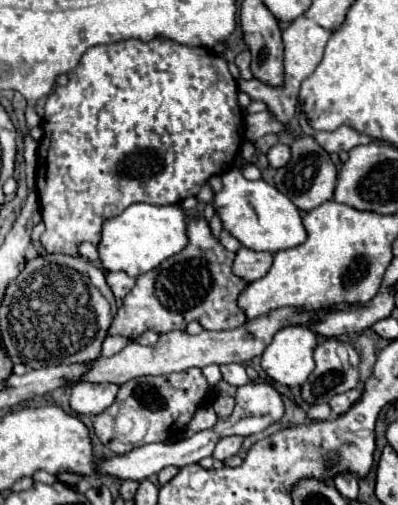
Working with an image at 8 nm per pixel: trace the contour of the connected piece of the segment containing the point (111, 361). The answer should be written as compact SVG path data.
M278 308L234 330L222 330L222 332L202 330L196 336L188 332L166 332L166 334L160 334L160 340L154 346L142 346L138 342L130 342L116 356L110 356L110 358L100 356L94 362L90 362L92 368L88 368L88 372L84 372L84 376L80 376L80 380L76 382L122 386L124 382L132 378L148 376L148 374L170 374L170 372L182 372L188 368L204 368L208 364L218 364L218 366L232 364L232 362L246 364L254 356L260 356L264 352L264 348L270 344L270 340L280 328L290 326L290 324L306 324L310 318L318 314L322 314L322 310L320 312L298 312L294 308Z

